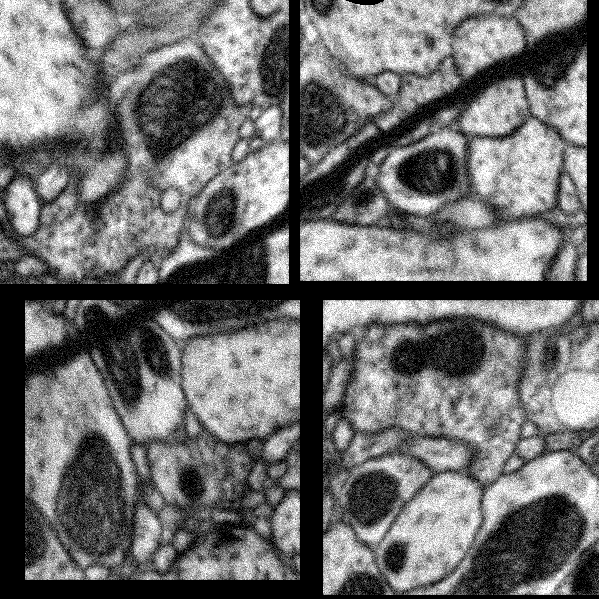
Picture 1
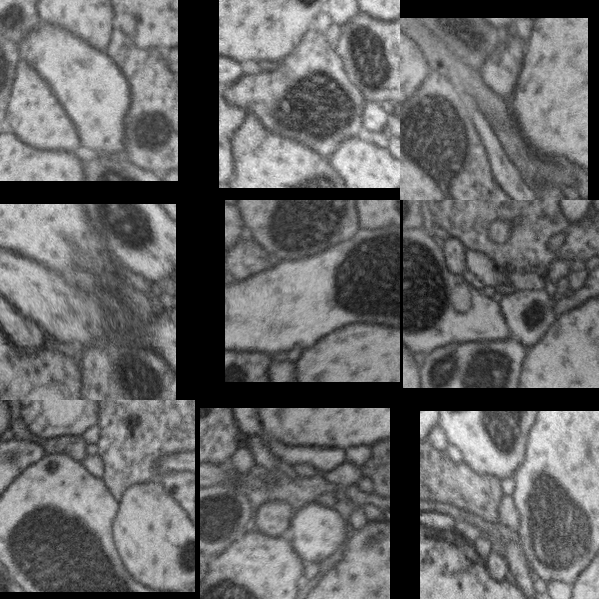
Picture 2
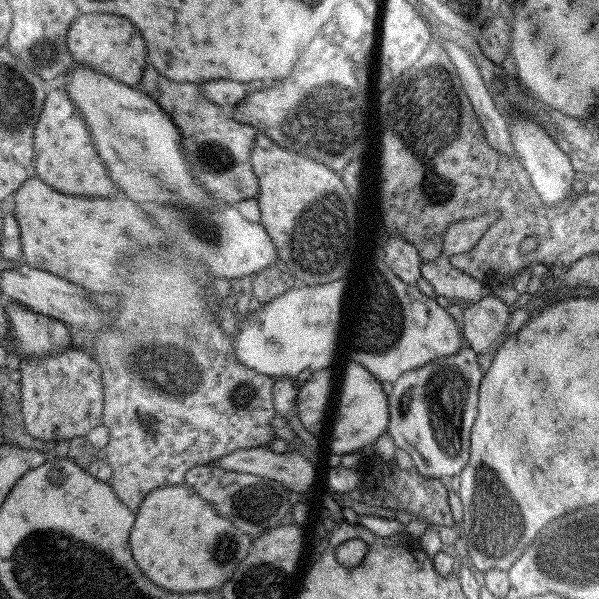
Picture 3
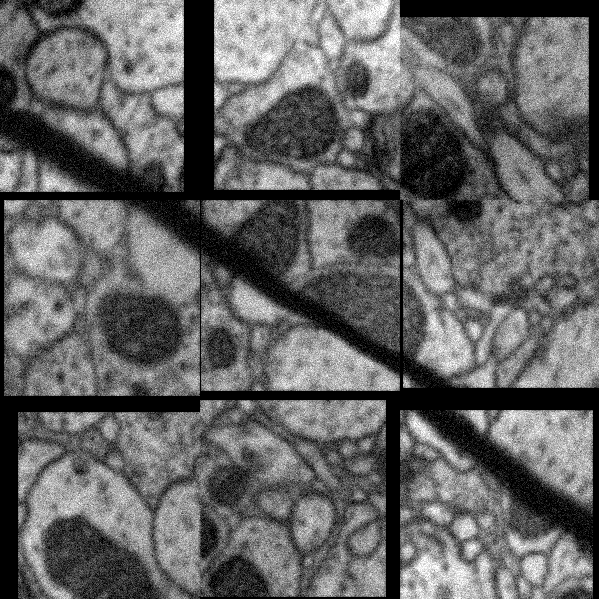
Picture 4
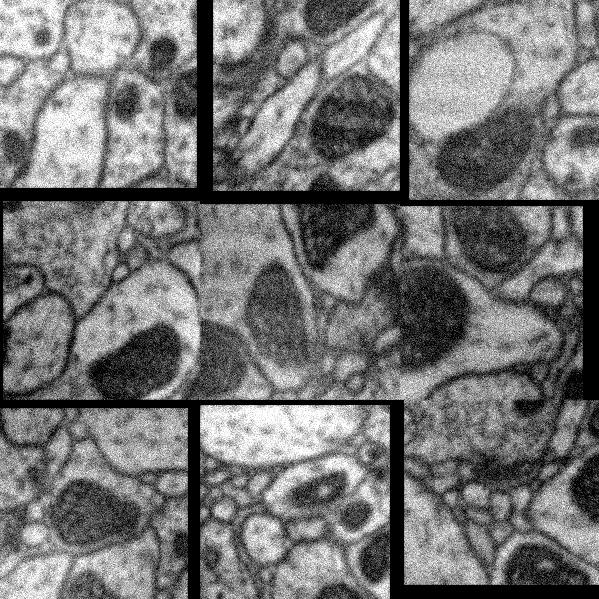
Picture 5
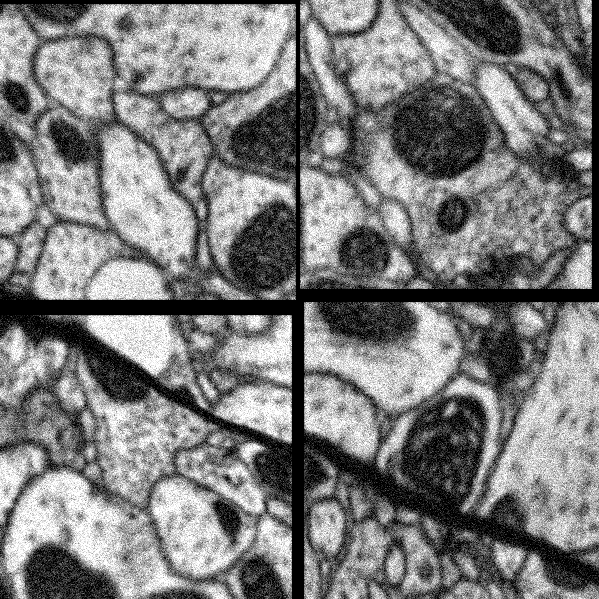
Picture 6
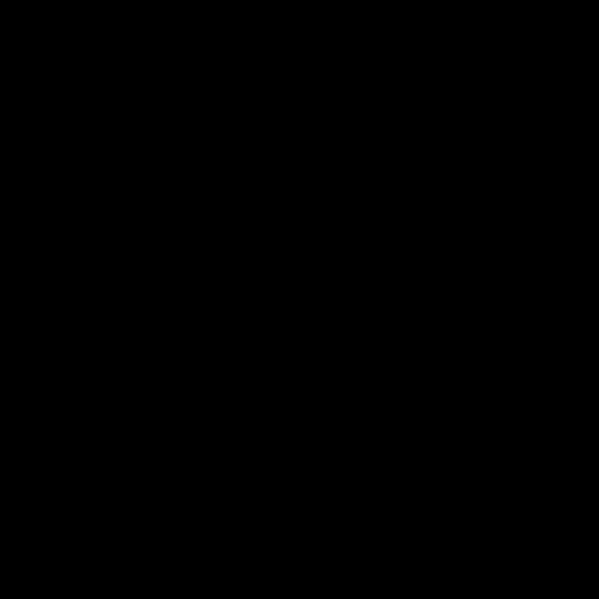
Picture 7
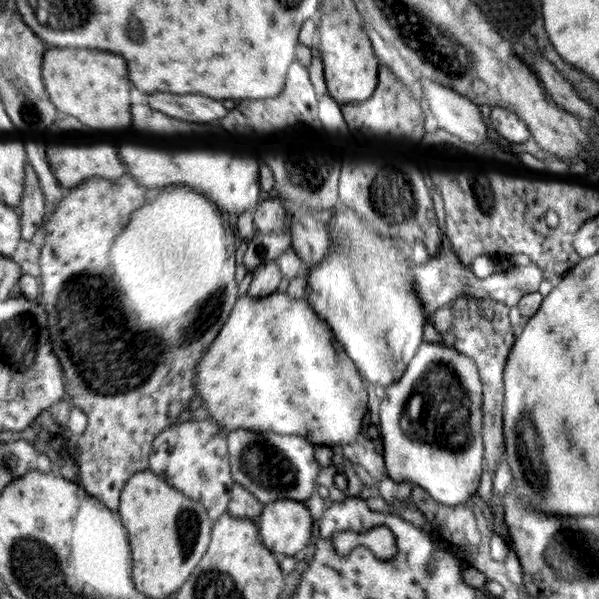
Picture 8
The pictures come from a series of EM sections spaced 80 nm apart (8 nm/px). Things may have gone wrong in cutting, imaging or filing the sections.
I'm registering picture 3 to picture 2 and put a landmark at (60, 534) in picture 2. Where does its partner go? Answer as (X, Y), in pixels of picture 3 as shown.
(67, 553)

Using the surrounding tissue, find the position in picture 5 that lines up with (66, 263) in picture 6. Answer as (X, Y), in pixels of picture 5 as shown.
(545, 37)

